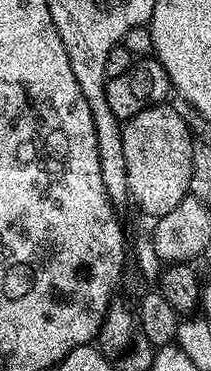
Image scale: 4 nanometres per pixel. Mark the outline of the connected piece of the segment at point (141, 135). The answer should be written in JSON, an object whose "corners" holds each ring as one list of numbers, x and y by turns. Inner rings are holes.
{"corners":[[165,103,162,105,155,105,150,107,146,111,138,111,138,115,134,115,129,121,123,122,122,128,124,134,122,135,122,147,124,148,124,154,126,155,126,179,128,180,128,196,131,202,137,205,142,212,145,213,149,219,155,219,162,215,170,215,170,211,174,211,174,207,178,207,178,203,182,203,182,199,189,196,189,187,191,179,191,149,192,142,194,140,193,134,188,134,188,125,184,122,184,117,176,109,171,109,171,104]]}

